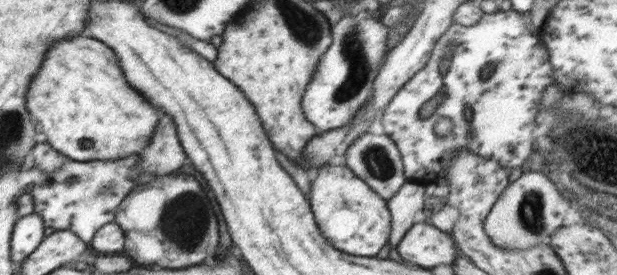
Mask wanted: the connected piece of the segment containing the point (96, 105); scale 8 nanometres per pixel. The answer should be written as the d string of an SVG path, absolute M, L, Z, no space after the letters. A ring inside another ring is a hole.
M83 35L75 36L67 40L61 40L55 42L49 52L45 54L43 58L43 64L41 64L40 70L36 73L36 76L32 79L32 83L29 84L29 90L27 90L27 100L26 106L28 112L37 119L37 123L41 125L42 132L47 135L47 143L56 149L59 153L66 155L66 157L72 158L74 161L109 161L117 159L125 159L130 156L136 158L139 153L141 153L149 143L149 139L153 137L154 131L156 130L156 125L161 118L161 111L159 111L157 106L154 106L150 101L145 100L145 97L141 93L137 93L135 89L129 87L129 82L125 77L124 71L117 61L117 55L104 45L101 41L92 39L91 37L85 38Z

